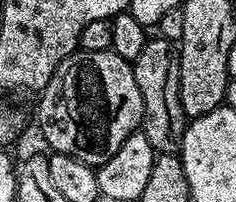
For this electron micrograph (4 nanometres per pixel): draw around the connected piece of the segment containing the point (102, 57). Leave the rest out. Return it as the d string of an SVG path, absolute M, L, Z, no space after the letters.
M76 50L72 56L67 56L57 66L57 70L44 86L39 100L39 128L47 139L51 152L69 154L81 162L92 166L104 164L142 125L143 99L141 90L137 90L135 69L126 60L122 60L115 52L85 52Z

